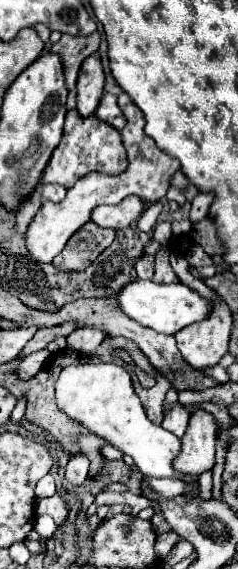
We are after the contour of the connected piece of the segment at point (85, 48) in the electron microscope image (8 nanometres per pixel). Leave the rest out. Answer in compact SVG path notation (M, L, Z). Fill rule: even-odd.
M93 32L89 36L69 36L69 34L63 34L61 40L51 46L51 52L61 54L61 58L63 58L63 64L65 64L65 84L67 84L69 92L75 90L77 74L79 74L79 68L81 68L83 60L99 50L99 40L101 40L99 32Z

